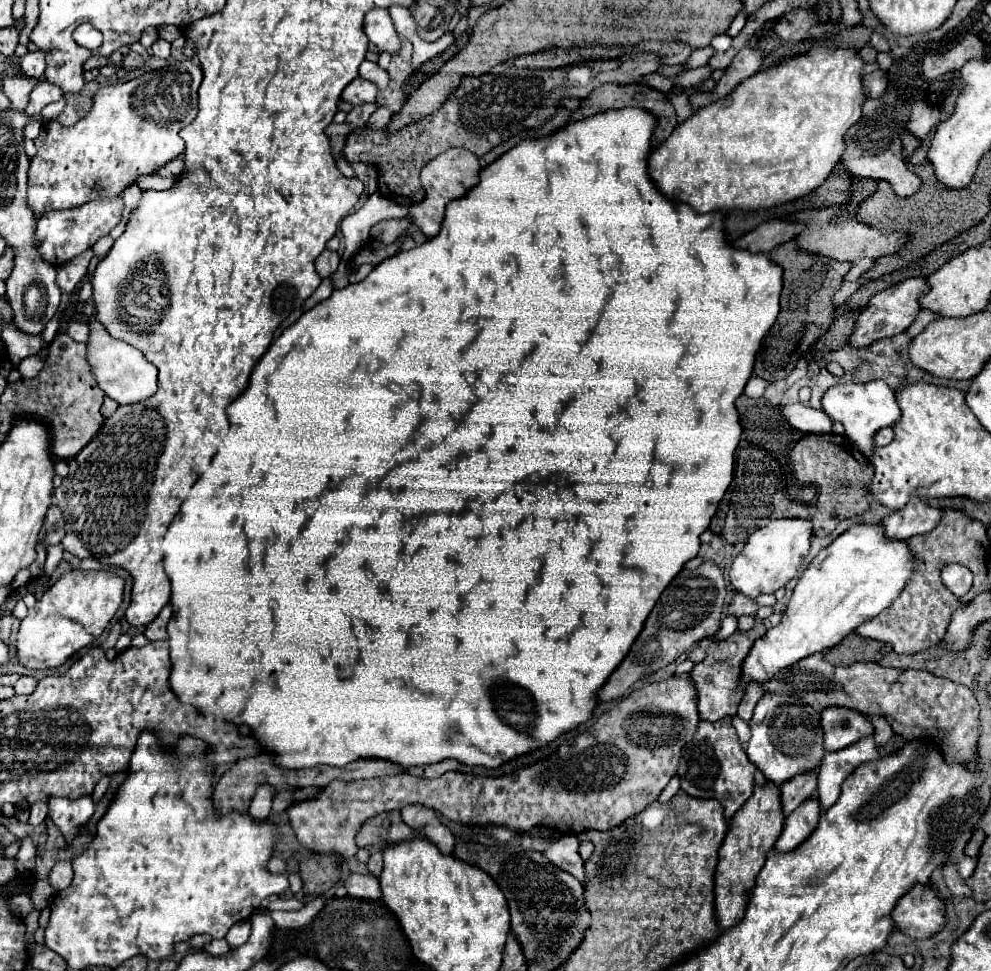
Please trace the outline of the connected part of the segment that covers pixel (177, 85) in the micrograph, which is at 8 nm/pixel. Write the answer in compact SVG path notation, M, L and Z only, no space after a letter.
M185 59L171 63L157 71L147 71L137 79L127 83L115 83L101 87L93 95L93 105L89 113L73 127L63 127L59 121L45 121L39 137L35 139L37 155L31 159L29 167L29 193L27 203L35 215L43 215L53 209L71 209L83 205L97 195L119 195L127 185L131 185L139 175L149 175L167 161L183 153L183 139L179 131L183 125L191 123L197 113L197 89L203 81L201 65Z

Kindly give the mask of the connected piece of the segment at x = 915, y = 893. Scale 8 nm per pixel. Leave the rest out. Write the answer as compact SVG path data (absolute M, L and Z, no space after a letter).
M921 885L913 887L893 911L897 929L913 939L925 939L937 933L945 925L943 901L937 897L935 889L925 889Z

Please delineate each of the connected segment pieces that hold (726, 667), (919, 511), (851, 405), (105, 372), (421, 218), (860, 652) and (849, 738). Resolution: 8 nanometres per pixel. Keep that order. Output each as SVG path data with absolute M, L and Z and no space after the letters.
M755 625L747 633L735 631L731 637L715 643L707 651L707 657L693 667L693 671L689 673L689 679L691 679L691 683L695 683L695 689L697 689L697 707L699 707L701 719L717 721L717 719L737 713L737 707L745 695L743 681L741 681L741 667L743 667L745 657L753 649L753 641L759 639L763 633L765 633L763 625Z
M911 497L911 501L903 509L893 511L881 523L885 525L885 533L891 539L909 539L933 531L939 525L941 517L943 509L931 507L923 503L919 497Z
M867 381L867 383L843 383L843 385L833 385L823 393L823 411L829 415L831 421L839 421L845 425L845 433L859 451L863 451L867 457L873 451L873 435L883 429L891 427L899 421L901 411L895 401L895 391L885 383L885 381Z
M95 315L91 317L91 335L89 335L89 365L93 367L93 373L95 373L95 379L99 381L99 387L105 391L107 397L115 399L119 405L133 405L133 403L141 403L145 399L149 399L155 391L157 391L157 367L153 363L147 361L147 357L127 345L125 341L119 341L119 339L113 339L105 329L103 325L97 323Z
M453 147L443 151L441 155L437 155L433 161L429 161L423 169L421 169L421 185L425 189L425 199L413 207L409 207L409 219L427 235L427 237L435 237L439 233L441 227L441 219L443 219L443 211L447 201L457 199L461 195L467 193L469 187L473 187L477 183L477 173L479 173L481 165L477 161L477 157L463 149L463 147Z
M857 633L847 635L839 645L825 651L825 659L831 665L853 665L859 661L879 661L891 651L889 643L865 639Z
M827 707L821 711L821 729L823 729L823 747L825 751L839 751L859 737L871 735L871 721L847 707Z

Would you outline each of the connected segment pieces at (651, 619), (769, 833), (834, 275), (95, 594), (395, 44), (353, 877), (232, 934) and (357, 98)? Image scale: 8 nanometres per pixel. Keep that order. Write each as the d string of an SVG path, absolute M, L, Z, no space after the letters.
M705 561L695 571L683 569L655 603L653 611L645 621L643 631L635 639L623 663L611 673L607 683L597 691L597 701L607 703L619 699L635 681L639 681L645 675L651 675L657 669L667 667L669 663L679 659L693 643L711 637L721 625L723 603L725 603L725 579L715 561Z
M775 783L755 785L753 795L745 801L745 805L733 815L729 823L729 831L719 849L719 863L715 873L715 911L721 929L733 927L741 921L745 913L745 901L749 889L755 885L755 877L765 863L767 851L779 839L783 831L783 807L781 807L781 789Z
M787 241L775 247L769 255L775 263L779 263L785 269L783 273L785 287L781 293L781 313L775 325L765 335L763 349L759 351L757 361L755 361L753 375L763 377L767 383L789 377L797 361L811 349L811 345L819 337L823 337L823 333L827 333L829 325L835 319L833 295L841 289L843 279L853 265L853 263L835 261L823 255L807 253L797 245L797 241Z
M81 571L65 573L43 597L29 609L19 625L17 655L27 669L53 669L65 663L73 653L93 643L107 623L117 613L123 601L125 579L111 571Z
M373 9L365 15L365 33L373 45L377 45L379 51L395 53L401 47L399 35L393 27L393 21L389 17L387 9Z
M351 873L345 881L343 881L349 897L357 897L357 899L379 899L381 891L379 891L379 881L371 875L361 875L361 873Z
M241 921L241 923L235 923L227 931L225 941L231 943L231 947L239 947L239 945L243 945L249 939L249 933L251 933L251 923L249 921Z
M353 79L345 89L343 89L343 95L341 99L351 103L351 105L361 105L361 103L367 103L367 101L375 101L377 97L377 85L367 81L367 79Z

